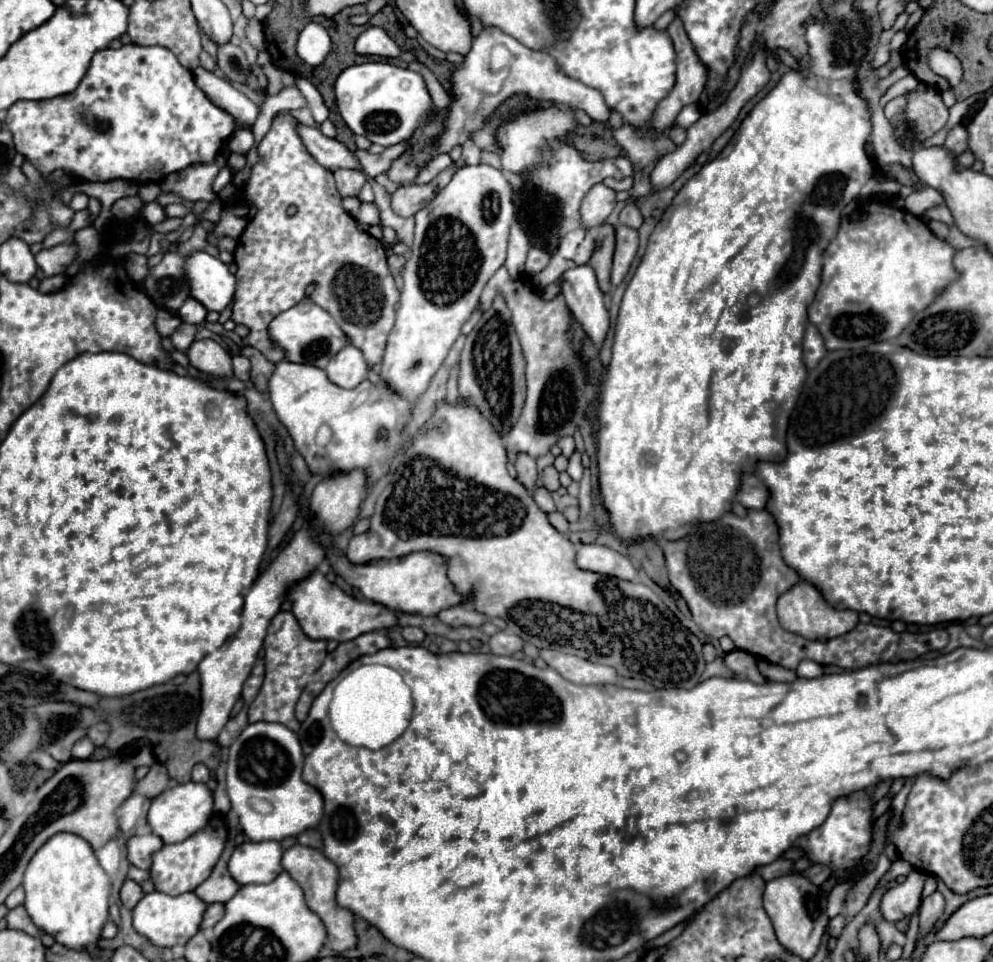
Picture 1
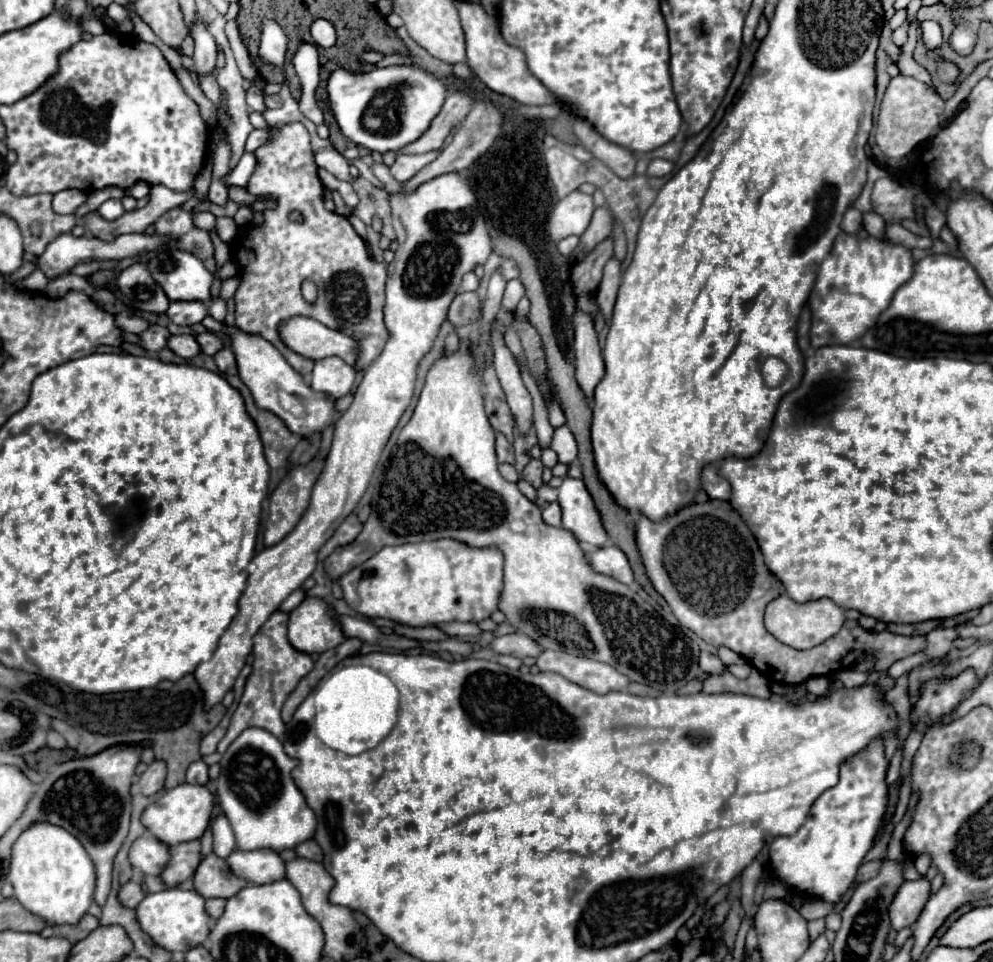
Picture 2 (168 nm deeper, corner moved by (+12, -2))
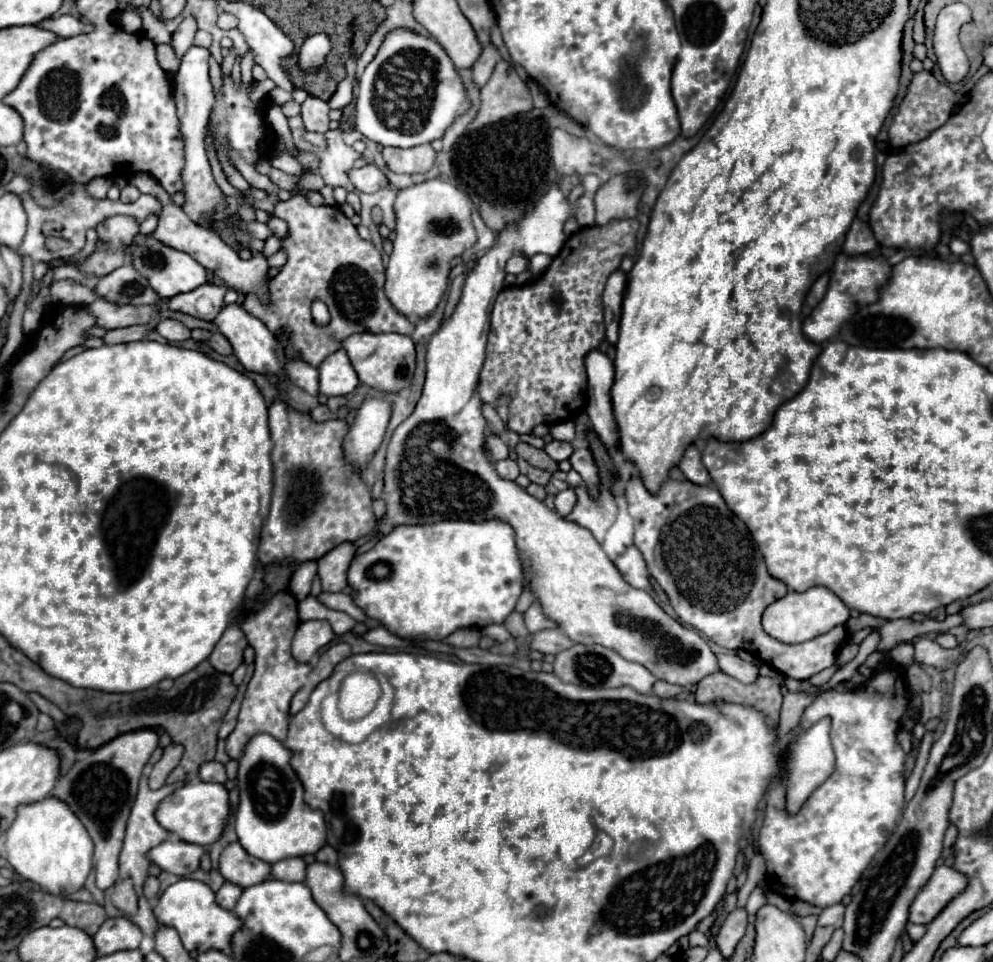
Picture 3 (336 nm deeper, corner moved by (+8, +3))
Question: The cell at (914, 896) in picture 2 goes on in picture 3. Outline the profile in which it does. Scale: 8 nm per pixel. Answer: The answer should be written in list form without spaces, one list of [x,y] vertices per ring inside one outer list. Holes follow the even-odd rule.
[[[937,867],[929,883],[915,897],[909,911],[909,921],[921,925],[931,923],[953,897],[967,889],[967,883],[967,875],[955,871],[953,867]]]

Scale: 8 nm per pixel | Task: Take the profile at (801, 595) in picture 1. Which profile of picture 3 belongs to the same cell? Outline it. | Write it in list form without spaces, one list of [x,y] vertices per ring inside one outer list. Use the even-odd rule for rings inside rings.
[[[811,587],[803,593],[791,591],[783,599],[771,603],[763,613],[763,629],[769,637],[781,643],[803,643],[831,631],[837,625],[845,625],[847,619],[849,609],[843,605],[843,601],[839,601],[835,593],[831,593],[827,587]]]

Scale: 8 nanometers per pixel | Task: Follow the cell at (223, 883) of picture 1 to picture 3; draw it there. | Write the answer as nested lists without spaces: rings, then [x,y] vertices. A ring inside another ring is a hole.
[[[239,841],[225,847],[219,857],[219,871],[227,881],[237,883],[243,889],[263,883],[271,877],[271,865],[249,855]]]

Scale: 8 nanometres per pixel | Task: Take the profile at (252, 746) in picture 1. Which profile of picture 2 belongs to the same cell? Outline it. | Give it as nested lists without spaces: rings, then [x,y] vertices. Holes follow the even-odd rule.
[[[247,728],[233,740],[219,764],[221,776],[217,778],[217,796],[221,812],[231,822],[239,850],[271,848],[281,852],[313,838],[315,812],[307,806],[291,778],[297,760],[285,754],[279,738],[263,728]]]

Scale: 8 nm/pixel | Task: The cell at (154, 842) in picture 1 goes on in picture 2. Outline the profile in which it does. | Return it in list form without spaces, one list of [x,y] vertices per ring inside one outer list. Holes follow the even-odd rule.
[[[141,836],[131,844],[129,850],[129,862],[133,868],[139,868],[143,874],[159,874],[163,866],[167,864],[169,854],[167,846],[153,836]]]

